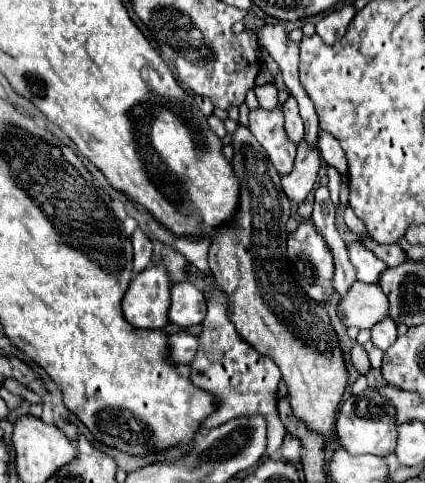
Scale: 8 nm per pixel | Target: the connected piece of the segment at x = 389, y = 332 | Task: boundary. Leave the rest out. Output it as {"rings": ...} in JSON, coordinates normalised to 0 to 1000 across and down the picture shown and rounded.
{"rings":[[[906,656],[892,669],[882,669],[882,677],[873,677],[873,710],[896,727],[911,727],[929,702],[934,702],[934,673],[925,669],[920,656]]]}

